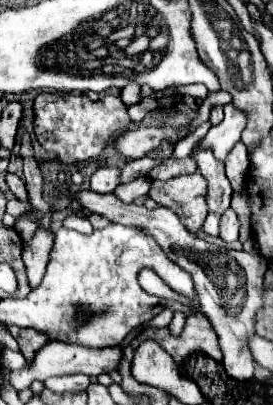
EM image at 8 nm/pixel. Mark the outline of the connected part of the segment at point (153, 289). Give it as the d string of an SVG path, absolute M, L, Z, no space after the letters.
M143 269L138 275L138 281L142 289L145 289L149 295L157 295L157 297L163 297L163 299L175 299L175 301L179 301L179 303L183 303L187 307L193 305L193 301L181 299L179 295L173 295L169 291L169 287L161 281L161 277L151 269Z

